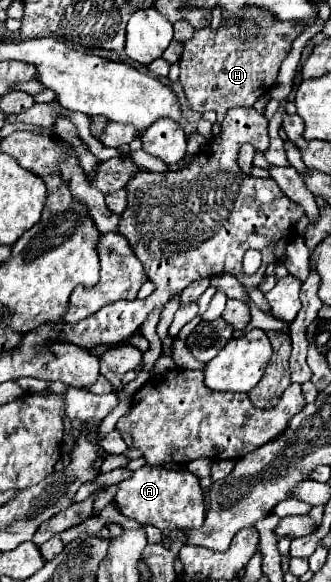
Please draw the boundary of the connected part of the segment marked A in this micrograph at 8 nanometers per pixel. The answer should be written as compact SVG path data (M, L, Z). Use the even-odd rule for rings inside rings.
M145 465L137 469L131 479L119 483L115 503L125 517L133 517L143 525L153 525L163 533L173 529L199 529L205 521L203 489L191 471L167 471L163 467Z

